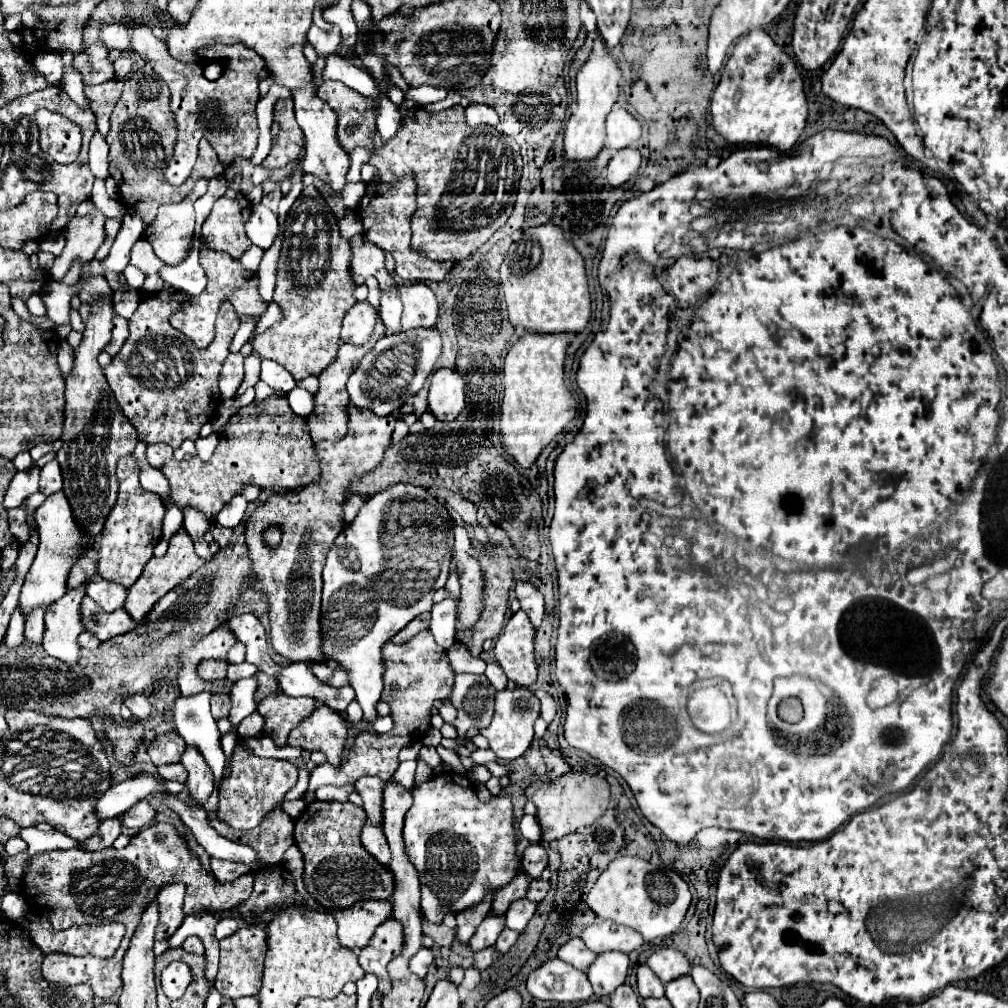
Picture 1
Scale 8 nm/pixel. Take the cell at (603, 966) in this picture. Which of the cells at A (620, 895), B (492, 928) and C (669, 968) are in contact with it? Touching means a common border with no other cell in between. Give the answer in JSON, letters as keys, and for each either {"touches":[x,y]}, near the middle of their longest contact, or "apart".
{"A":"apart","B":"apart","C":"apart"}

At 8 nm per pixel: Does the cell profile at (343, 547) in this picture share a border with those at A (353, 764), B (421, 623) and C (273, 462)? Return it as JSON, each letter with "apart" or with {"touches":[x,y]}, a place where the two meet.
{"A":{"touches":[383,667]},"B":{"touches":[409,622]},"C":"apart"}

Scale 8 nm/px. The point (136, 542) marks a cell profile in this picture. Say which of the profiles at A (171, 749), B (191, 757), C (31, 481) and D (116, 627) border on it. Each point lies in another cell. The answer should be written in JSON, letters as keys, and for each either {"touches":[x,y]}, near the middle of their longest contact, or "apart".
{"A":"apart","B":"apart","C":"apart","D":"apart"}

